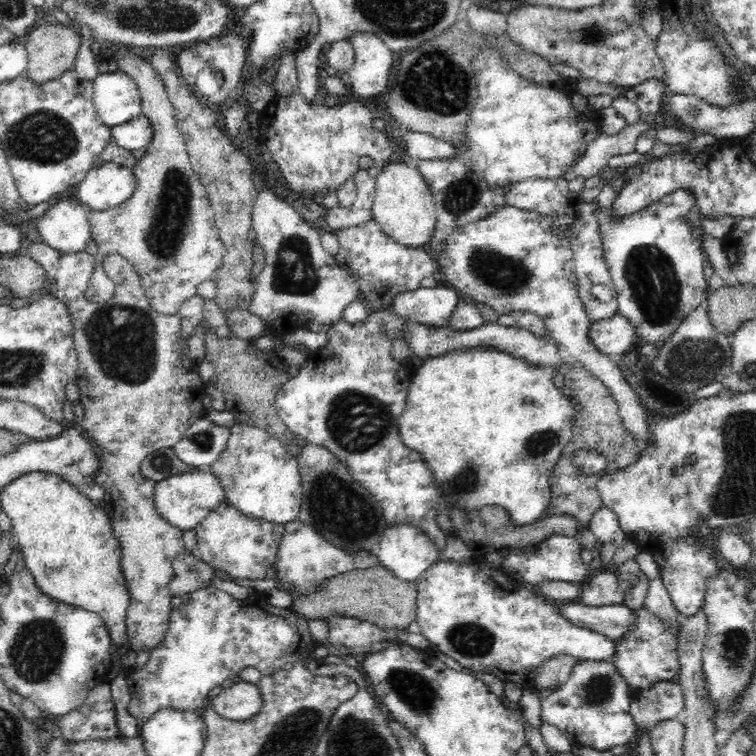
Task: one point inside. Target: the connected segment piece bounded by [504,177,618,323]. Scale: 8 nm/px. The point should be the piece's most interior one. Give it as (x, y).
(577, 219)

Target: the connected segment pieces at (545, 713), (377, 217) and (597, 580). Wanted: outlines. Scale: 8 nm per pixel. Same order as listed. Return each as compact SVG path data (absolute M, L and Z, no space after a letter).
M580 660L557 687L543 687L536 691L541 702L541 718L562 731L573 745L610 750L614 746L628 744L638 732L629 713L635 694L612 661Z
M404 159L384 167L375 183L373 220L398 245L411 249L426 248L433 237L437 220L437 206L430 188L418 168L411 168Z
M598 568L588 584L580 586L580 602L584 606L614 606L624 603L624 589L618 588L620 576L616 568Z

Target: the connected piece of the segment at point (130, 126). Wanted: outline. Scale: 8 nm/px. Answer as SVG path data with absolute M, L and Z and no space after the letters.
M141 115L124 125L112 127L111 137L125 150L146 149L153 142L153 124L145 115Z

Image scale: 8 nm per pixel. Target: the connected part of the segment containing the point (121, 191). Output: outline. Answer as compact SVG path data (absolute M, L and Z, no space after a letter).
M107 162L90 170L74 189L73 195L92 211L116 208L136 191L133 168Z

